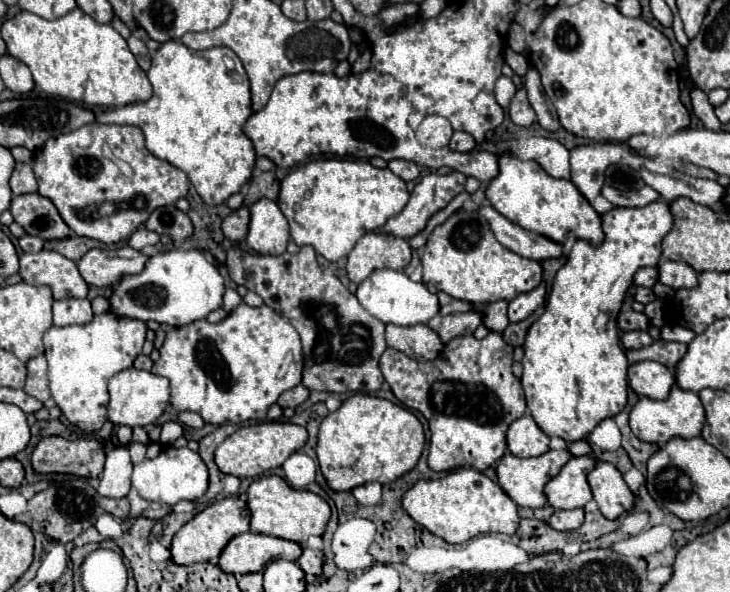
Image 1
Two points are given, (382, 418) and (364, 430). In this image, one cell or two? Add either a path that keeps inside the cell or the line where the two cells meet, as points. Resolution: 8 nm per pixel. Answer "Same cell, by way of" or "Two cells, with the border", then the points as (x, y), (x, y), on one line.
Same cell, by way of (372, 421)

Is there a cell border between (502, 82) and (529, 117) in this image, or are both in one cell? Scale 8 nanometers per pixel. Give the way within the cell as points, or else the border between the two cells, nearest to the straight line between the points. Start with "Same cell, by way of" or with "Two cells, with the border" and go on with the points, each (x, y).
Two cells, with the border (506, 110), (509, 108), (509, 105), (511, 104), (511, 101), (513, 100), (513, 97), (515, 96), (515, 93), (518, 90)

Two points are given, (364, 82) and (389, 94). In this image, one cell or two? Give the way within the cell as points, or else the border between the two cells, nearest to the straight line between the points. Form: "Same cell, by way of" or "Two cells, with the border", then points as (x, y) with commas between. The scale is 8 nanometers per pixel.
Same cell, by way of (377, 91)

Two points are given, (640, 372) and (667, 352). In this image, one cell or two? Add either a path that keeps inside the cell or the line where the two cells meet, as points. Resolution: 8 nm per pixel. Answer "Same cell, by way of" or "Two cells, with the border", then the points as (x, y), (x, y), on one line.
Two cells, with the border (630, 364), (651, 360), (657, 361), (657, 363), (662, 363), (663, 365), (666, 365), (668, 368), (674, 370)

